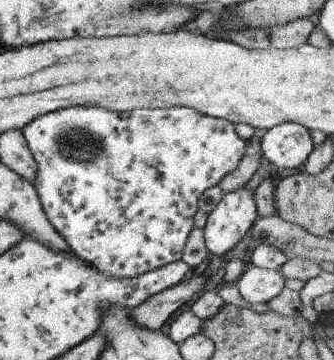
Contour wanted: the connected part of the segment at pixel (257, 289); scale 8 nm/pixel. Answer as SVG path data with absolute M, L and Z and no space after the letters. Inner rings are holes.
M253 266L240 275L236 286L247 303L268 303L283 291L285 280L280 271Z

